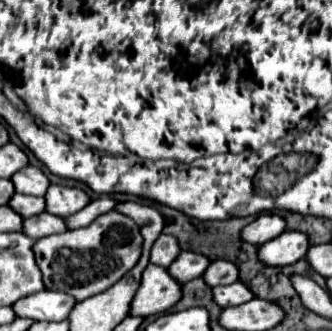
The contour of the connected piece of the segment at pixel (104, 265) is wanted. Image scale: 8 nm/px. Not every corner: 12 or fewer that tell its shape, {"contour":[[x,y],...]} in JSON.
{"contour":[[110,211],[32,245],[44,287],[76,301],[140,259],[132,219]]}

